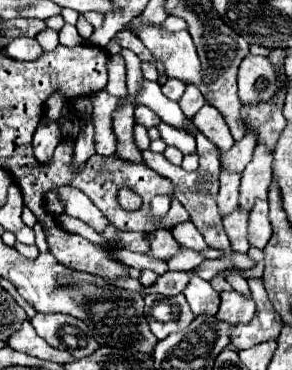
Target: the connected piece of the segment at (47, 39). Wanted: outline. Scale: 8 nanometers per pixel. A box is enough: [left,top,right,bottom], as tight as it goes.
[36,28,60,52]

